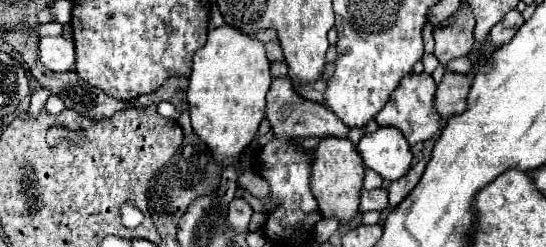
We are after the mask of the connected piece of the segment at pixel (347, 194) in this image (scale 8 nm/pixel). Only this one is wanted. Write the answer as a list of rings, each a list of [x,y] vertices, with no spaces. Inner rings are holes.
[[[325,136],[315,152],[315,162],[311,166],[311,192],[319,204],[323,218],[337,218],[339,224],[349,224],[357,216],[361,188],[363,188],[365,166],[347,138]]]

